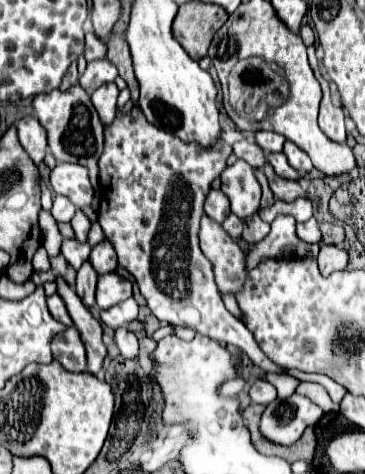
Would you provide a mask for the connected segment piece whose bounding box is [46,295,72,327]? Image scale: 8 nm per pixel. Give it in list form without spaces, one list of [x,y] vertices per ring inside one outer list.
[[[50,295],[50,297],[46,297],[46,303],[48,303],[48,309],[50,309],[50,315],[52,315],[56,321],[64,323],[66,327],[72,327],[70,315],[68,315],[68,311],[66,311],[64,301],[60,299],[60,295]]]

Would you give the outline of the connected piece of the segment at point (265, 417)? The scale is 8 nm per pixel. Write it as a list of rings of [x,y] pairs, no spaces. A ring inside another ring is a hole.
[[[294,393],[288,399],[274,399],[266,405],[260,419],[260,433],[278,445],[292,445],[302,437],[304,429],[316,425],[320,417],[322,409],[318,405]]]

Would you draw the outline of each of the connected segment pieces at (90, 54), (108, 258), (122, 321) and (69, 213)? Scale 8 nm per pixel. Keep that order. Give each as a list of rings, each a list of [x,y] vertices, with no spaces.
[[[86,33],[86,49],[84,49],[84,57],[86,57],[86,61],[106,57],[106,45],[104,45],[104,41],[100,41],[94,33]]]
[[[102,241],[100,245],[92,247],[92,253],[90,253],[88,261],[90,261],[90,265],[94,267],[94,271],[96,271],[98,275],[116,271],[116,265],[118,265],[118,261],[116,261],[116,251],[114,251],[114,247],[112,247],[110,241]]]
[[[130,297],[128,301],[122,301],[106,311],[100,311],[100,323],[112,327],[112,329],[118,329],[118,327],[124,327],[126,323],[134,321],[138,317],[138,303],[134,301],[134,297]]]
[[[56,197],[54,199],[52,215],[54,215],[56,221],[66,221],[68,223],[74,217],[74,211],[76,211],[76,207],[70,201],[66,201],[66,197]]]

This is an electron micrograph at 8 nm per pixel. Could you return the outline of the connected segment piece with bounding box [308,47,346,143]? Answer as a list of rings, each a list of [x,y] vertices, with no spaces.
[[[308,47],[308,61],[310,61],[310,67],[312,67],[316,79],[322,85],[322,91],[324,91],[324,97],[322,97],[322,103],[320,103],[320,129],[326,133],[328,139],[332,139],[336,143],[346,143],[344,111],[342,111],[342,107],[336,107],[332,103],[328,81],[318,71],[318,61],[316,61],[316,55],[314,55],[314,47]]]

